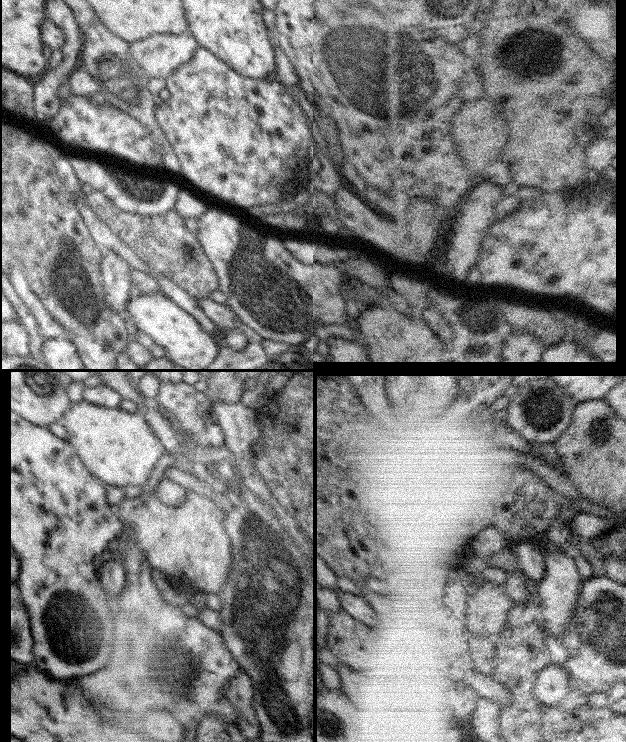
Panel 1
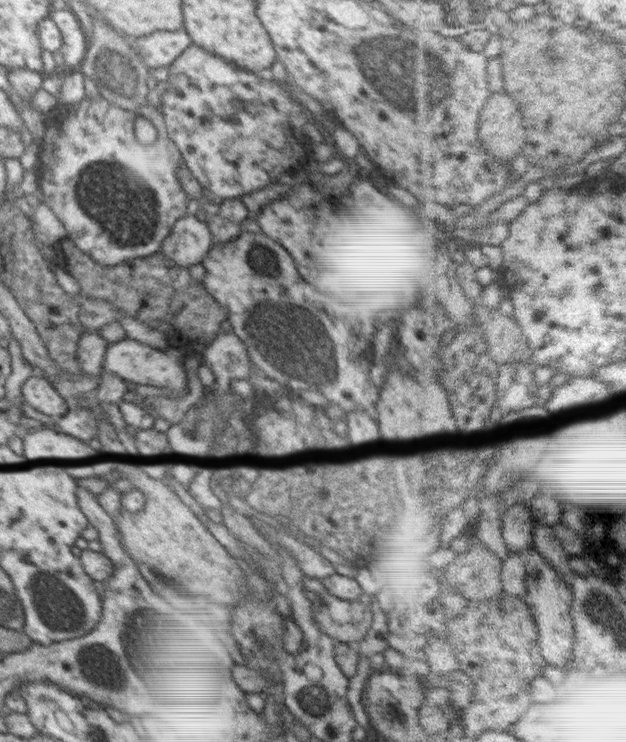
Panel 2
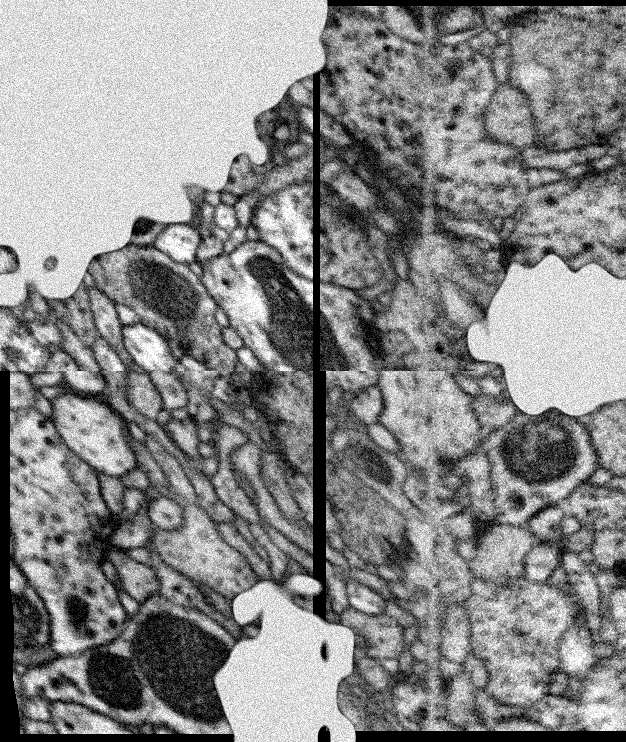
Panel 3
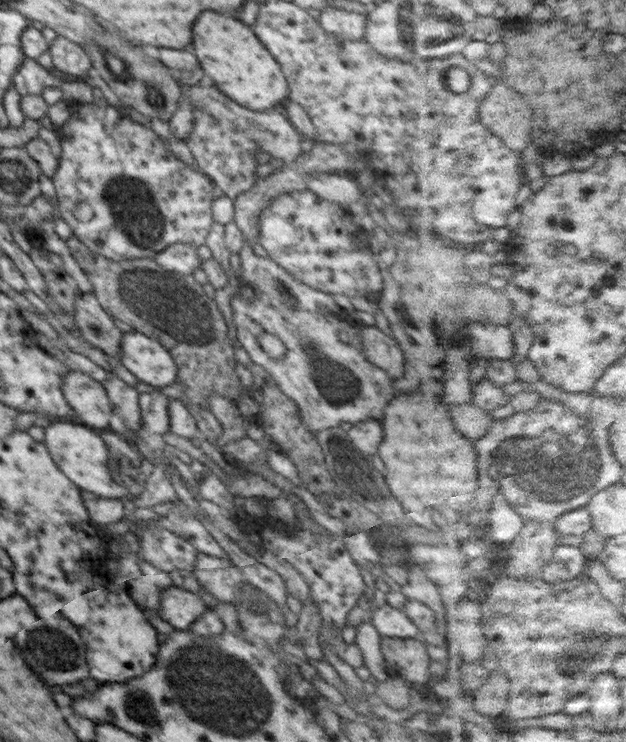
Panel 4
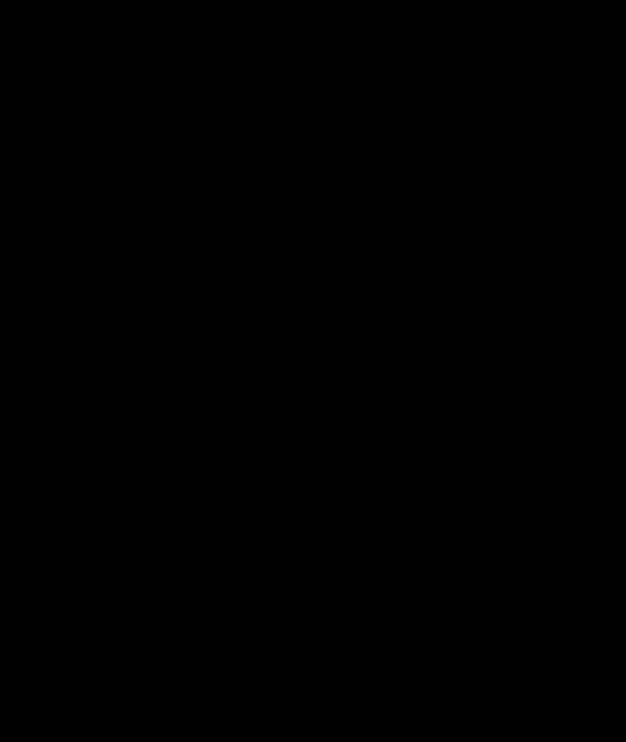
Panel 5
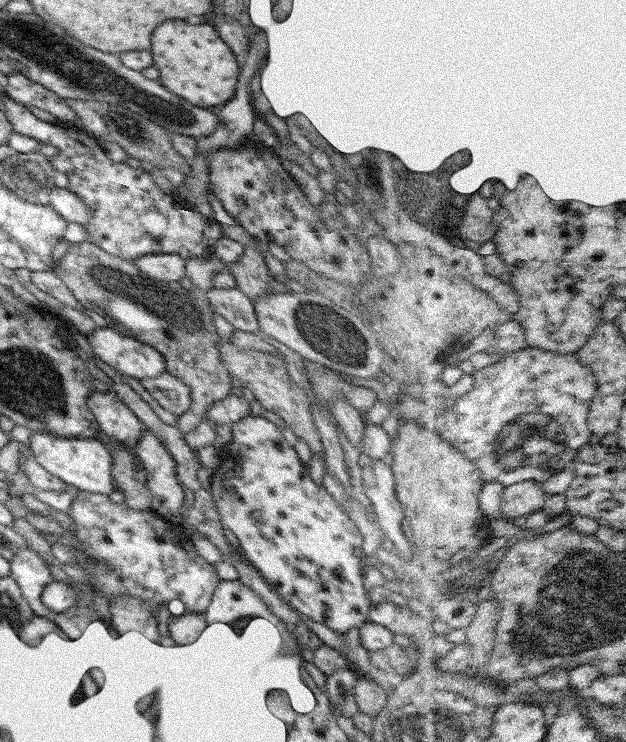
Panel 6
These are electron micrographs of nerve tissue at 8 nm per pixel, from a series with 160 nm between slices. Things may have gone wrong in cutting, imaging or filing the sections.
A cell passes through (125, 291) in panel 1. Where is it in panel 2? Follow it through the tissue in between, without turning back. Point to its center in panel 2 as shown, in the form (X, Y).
(92, 351)

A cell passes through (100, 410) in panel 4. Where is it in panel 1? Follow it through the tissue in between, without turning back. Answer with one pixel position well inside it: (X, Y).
(61, 355)

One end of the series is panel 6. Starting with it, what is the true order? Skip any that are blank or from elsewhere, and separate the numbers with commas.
6, 4, 3, 2, 1

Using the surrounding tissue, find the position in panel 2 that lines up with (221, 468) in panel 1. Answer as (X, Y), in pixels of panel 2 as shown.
(190, 478)

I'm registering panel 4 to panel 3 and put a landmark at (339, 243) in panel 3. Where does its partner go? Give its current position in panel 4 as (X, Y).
(336, 253)

